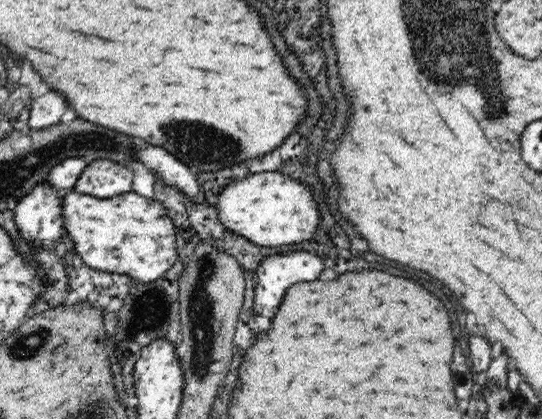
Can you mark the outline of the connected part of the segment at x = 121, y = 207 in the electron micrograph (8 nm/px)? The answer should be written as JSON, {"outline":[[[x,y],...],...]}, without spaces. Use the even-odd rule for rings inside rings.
{"outline":[[[65,191],[62,199],[63,231],[74,242],[82,262],[107,273],[124,273],[144,283],[165,275],[178,259],[173,220],[160,202],[136,192],[100,199]]]}

